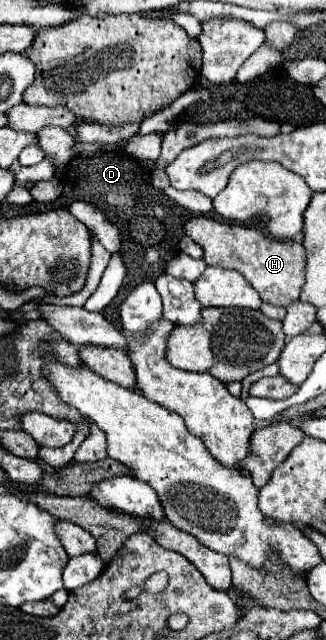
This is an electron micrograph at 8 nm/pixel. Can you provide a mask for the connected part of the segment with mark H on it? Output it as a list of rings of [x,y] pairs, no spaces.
[[[193,216],[185,222],[185,234],[203,248],[207,266],[233,268],[259,292],[263,302],[287,308],[299,300],[301,286],[305,284],[305,248],[293,240],[275,240],[263,234],[257,226],[221,224],[205,216]]]

